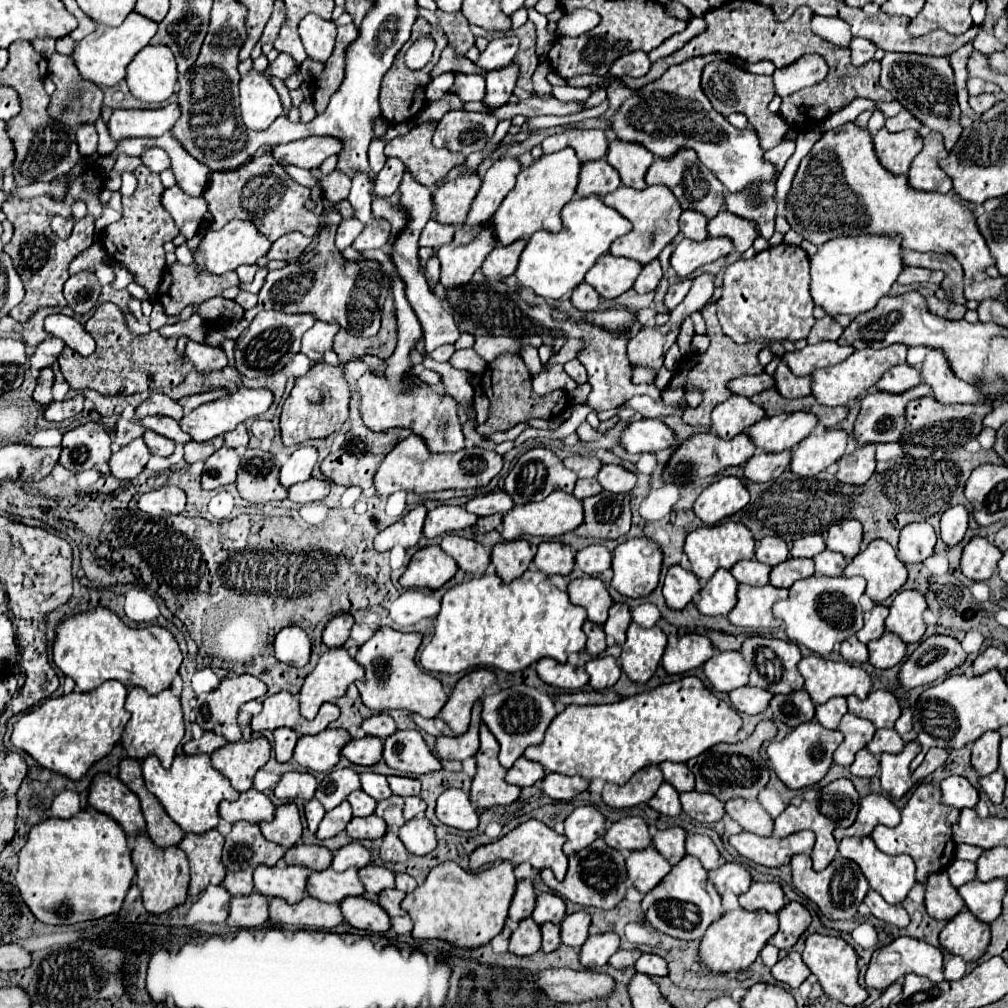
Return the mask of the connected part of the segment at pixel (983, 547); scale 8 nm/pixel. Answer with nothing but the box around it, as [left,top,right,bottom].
[960,536,1002,582]

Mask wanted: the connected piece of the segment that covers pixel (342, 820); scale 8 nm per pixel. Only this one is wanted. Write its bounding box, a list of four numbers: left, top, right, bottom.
[316,800,352,840]

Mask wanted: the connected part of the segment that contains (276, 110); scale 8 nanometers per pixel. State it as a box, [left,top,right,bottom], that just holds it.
[240,70,282,130]

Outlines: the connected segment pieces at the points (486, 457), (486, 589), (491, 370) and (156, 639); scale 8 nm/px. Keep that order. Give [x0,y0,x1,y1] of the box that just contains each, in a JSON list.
[[374,434,502,496],[420,572,586,674],[476,352,568,436],[54,608,182,694]]

